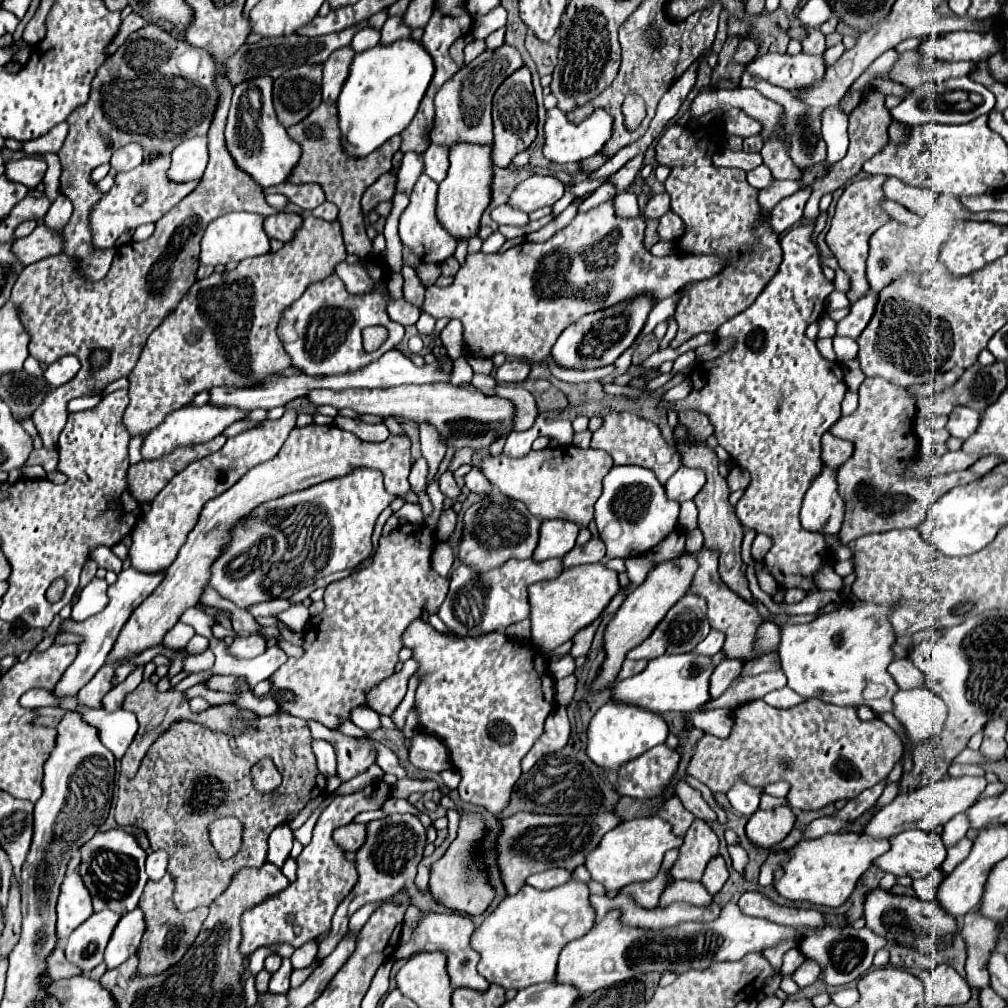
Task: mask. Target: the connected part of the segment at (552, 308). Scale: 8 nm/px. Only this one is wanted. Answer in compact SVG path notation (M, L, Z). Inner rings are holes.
M610 201L590 209L588 213L578 213L564 229L556 231L544 243L520 243L510 247L504 253L484 255L474 253L466 257L464 267L454 275L452 285L448 287L426 287L424 311L442 317L456 317L464 325L464 351L472 357L494 357L504 353L506 357L524 359L528 363L540 363L550 355L550 347L558 335L580 317L596 313L630 301L638 295L648 295L656 303L676 293L682 285L690 281L709 279L718 274L726 265L726 259L717 255L684 255L671 254L665 257L654 257L644 249L644 221L636 219L618 219Z

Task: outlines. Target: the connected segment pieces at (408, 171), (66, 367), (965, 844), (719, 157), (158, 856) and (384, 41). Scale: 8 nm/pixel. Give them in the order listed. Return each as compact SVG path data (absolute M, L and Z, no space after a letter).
M416 151L404 153L404 159L402 159L402 165L400 165L400 171L398 171L396 191L404 193L406 197L410 197L410 193L414 189L414 183L418 181L422 171L424 171L424 165L422 165L418 153Z
M66 355L66 357L58 359L56 363L52 363L52 365L44 371L44 379L46 379L46 383L48 383L50 389L56 389L56 387L64 385L66 381L70 381L70 379L76 375L78 369L80 369L78 359L76 359L74 355Z
M962 839L958 845L950 847L950 849L948 849L948 855L946 855L946 861L944 861L944 865L942 865L944 875L948 875L962 859L966 859L966 855L970 853L970 849L972 849L972 841L970 841L970 839Z
M723 147L713 155L713 164L716 167L740 168L746 172L760 166L762 163L760 153L746 153L743 150L733 151Z
M154 851L146 859L146 873L152 881L158 881L166 875L166 865L168 865L168 855L166 851Z
M388 17L380 33L382 33L380 45L390 45L394 41L410 37L410 29L402 23L402 17Z

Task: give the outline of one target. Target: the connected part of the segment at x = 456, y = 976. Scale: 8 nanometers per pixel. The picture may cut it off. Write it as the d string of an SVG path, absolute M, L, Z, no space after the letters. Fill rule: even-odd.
M422 911L416 927L412 931L412 937L407 945L400 946L394 954L394 960L408 959L418 951L442 951L448 957L448 975L452 981L452 987L470 987L470 989L486 989L488 981L476 971L480 955L470 947L470 935L474 933L474 925L470 919L464 919L460 913L448 911L448 913L434 913L434 911Z

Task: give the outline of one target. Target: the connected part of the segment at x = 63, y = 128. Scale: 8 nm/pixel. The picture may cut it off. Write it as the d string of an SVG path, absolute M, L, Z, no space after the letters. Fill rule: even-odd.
M60 123L60 125L56 125L54 129L50 129L46 135L42 135L42 137L38 137L38 139L24 141L24 143L22 143L22 149L24 149L24 153L28 153L28 155L58 153L60 147L64 145L66 133L68 133L68 125L66 125L66 123Z

